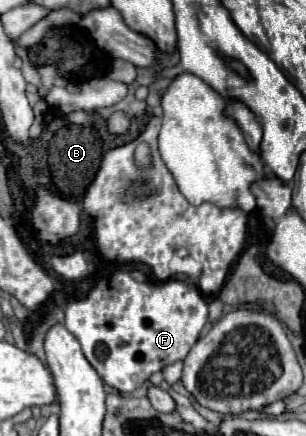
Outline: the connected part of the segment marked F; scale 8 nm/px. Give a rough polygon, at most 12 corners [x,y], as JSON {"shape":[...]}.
{"shape":[[118,270],[66,328],[118,392],[186,358],[208,302]]}

